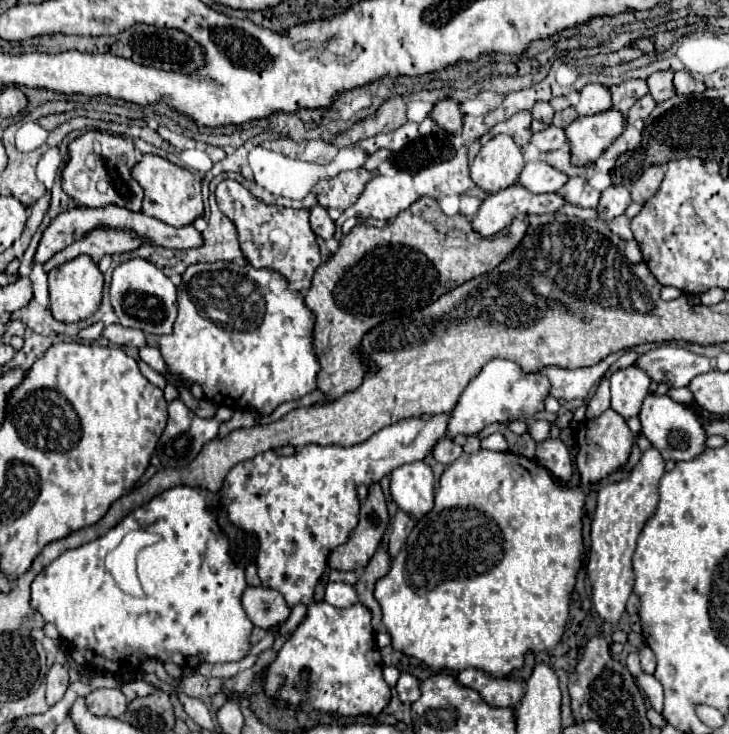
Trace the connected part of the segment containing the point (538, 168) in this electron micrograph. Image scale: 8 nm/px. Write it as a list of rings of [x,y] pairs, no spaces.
[[[527,162],[519,174],[519,182],[535,194],[557,192],[567,182],[567,174],[555,170],[547,162]]]

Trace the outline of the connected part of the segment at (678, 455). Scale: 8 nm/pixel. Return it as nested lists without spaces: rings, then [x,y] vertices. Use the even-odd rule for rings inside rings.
[[[649,392],[639,412],[639,420],[641,420],[641,434],[653,444],[653,448],[661,452],[663,460],[687,462],[693,460],[695,456],[701,456],[707,448],[707,432],[695,410],[683,402],[669,398],[667,394]]]

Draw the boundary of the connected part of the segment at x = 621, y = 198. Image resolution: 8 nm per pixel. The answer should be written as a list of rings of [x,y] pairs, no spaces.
[[[617,184],[617,186],[611,186],[607,190],[603,190],[601,194],[601,200],[599,200],[599,216],[607,222],[611,222],[613,218],[621,216],[627,206],[631,204],[631,194],[629,194],[629,188],[623,186],[623,184]]]

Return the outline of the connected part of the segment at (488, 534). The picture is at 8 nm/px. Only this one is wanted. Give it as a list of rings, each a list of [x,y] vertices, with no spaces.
[[[479,450],[475,454],[463,454],[453,464],[445,468],[435,492],[435,506],[425,514],[413,528],[407,538],[407,544],[393,558],[391,570],[387,576],[379,578],[375,584],[375,598],[383,610],[383,626],[391,634],[391,646],[401,650],[407,656],[413,656],[425,662],[431,670],[449,668],[461,672],[465,668],[479,668],[489,676],[509,676],[511,670],[523,666],[523,656],[527,650],[553,650],[563,636],[567,618],[569,618],[569,600],[575,588],[575,578],[581,568],[581,558],[585,552],[583,546],[583,506],[585,492],[579,486],[569,486],[555,480],[543,466],[535,464],[525,456],[515,456],[511,452],[493,452]]]

